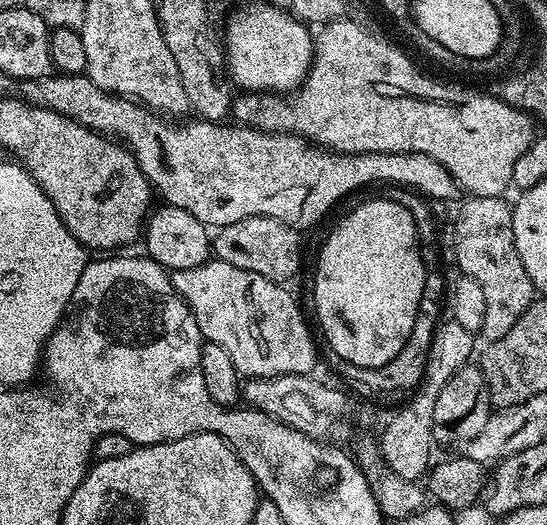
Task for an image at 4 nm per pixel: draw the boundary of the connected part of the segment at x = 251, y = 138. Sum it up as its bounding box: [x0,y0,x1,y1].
[18,73,461,229]

